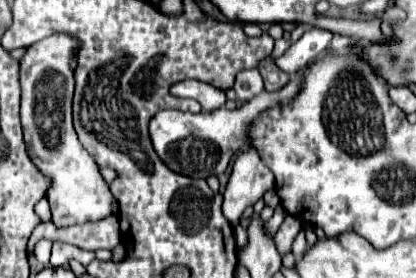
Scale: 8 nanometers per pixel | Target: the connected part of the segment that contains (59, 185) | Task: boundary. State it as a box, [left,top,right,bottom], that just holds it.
[19,34,113,226]

